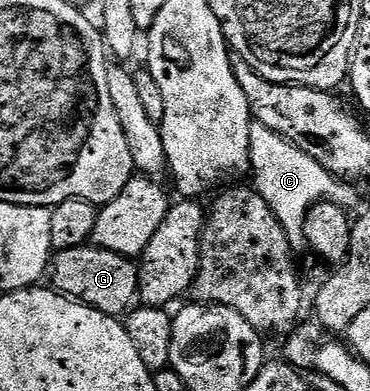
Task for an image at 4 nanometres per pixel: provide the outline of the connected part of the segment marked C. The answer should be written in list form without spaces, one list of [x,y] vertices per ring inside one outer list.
[[[258,124],[252,125],[249,148],[251,149],[250,173],[255,174],[254,189],[258,190],[265,204],[273,208],[277,220],[281,220],[287,238],[293,244],[303,242],[303,221],[309,208],[315,203],[330,200],[338,202],[344,208],[350,207],[352,187],[346,181],[330,174],[325,168],[321,168],[321,164],[317,164],[313,156],[301,152],[301,148],[297,148],[277,132]]]

